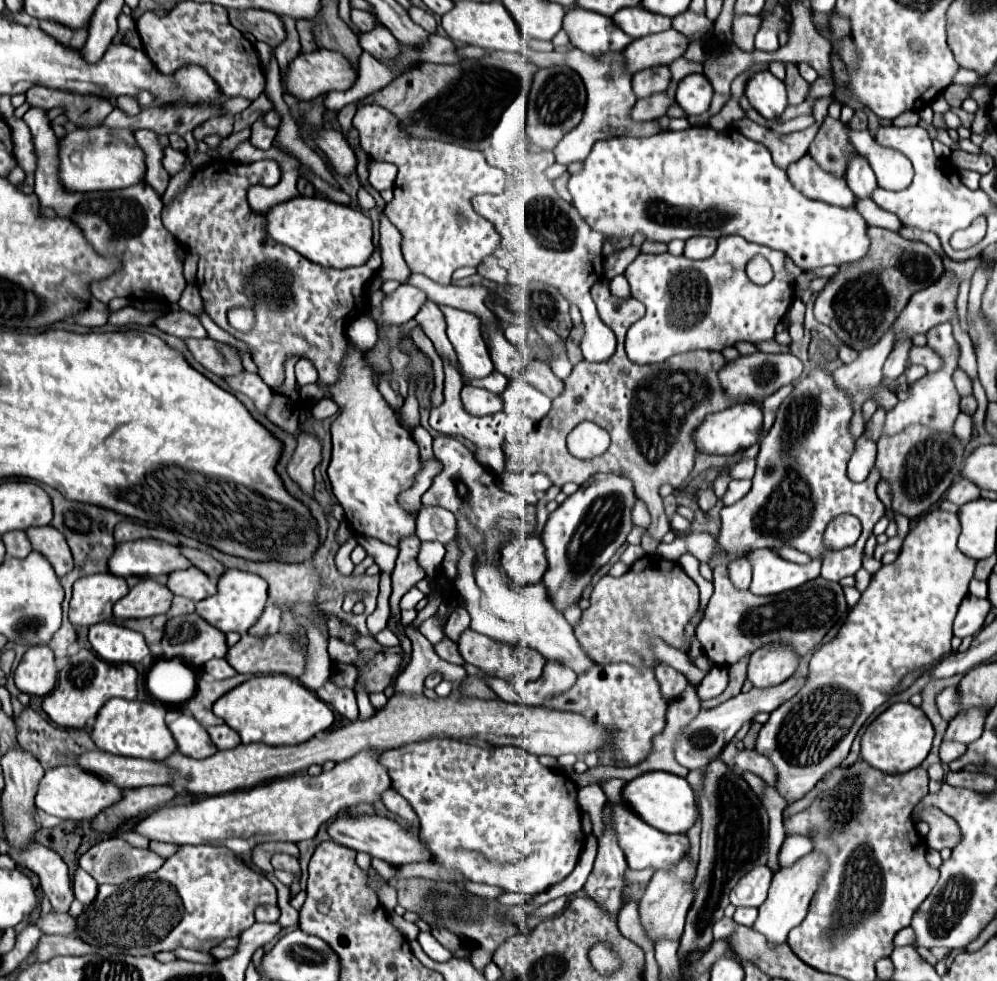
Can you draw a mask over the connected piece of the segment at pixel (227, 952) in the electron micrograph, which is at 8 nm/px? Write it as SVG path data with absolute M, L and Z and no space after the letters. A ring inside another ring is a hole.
M227 939L223 941L223 945L215 945L215 949L211 949L211 955L221 961L221 959L227 959L235 953L235 947L237 947L237 939Z

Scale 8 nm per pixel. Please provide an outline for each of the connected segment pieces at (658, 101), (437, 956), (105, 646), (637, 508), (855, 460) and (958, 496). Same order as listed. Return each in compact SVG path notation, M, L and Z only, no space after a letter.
M655 93L655 95L647 97L647 99L639 99L633 105L629 117L633 121L653 121L653 119L663 117L665 111L667 111L667 107L669 107L667 93Z
M425 931L425 933L419 933L419 937L417 937L417 941L419 941L419 945L423 947L423 951L433 959L433 961L439 961L439 963L443 963L443 961L447 961L449 957L451 957L451 951L447 951L429 931Z
M103 621L89 627L89 643L109 663L139 663L149 655L145 637L127 627Z
M635 501L635 505L633 505L633 523L635 525L641 525L641 527L649 527L649 523L651 523L651 519L649 519L649 511L647 511L647 505L643 505L643 501Z
M861 435L855 443L855 453L847 465L847 475L851 481L865 481L875 465L875 443Z
M961 479L959 483L953 483L953 485L951 485L951 489L947 491L945 499L951 501L951 503L955 503L957 507L961 507L961 505L965 505L965 503L969 503L969 501L979 499L979 489L977 489L973 483Z

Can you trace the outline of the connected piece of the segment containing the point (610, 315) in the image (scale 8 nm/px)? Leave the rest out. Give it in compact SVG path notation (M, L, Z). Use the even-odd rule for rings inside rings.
M607 279L597 281L591 289L591 297L597 305L599 317L613 329L617 339L625 339L625 333L635 323L635 317L645 315L645 307L633 297L621 299L611 295L607 285L609 285Z

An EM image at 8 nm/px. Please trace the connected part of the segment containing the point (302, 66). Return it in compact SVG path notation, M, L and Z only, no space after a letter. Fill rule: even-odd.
M317 49L311 53L299 53L283 71L281 85L283 85L285 93L289 93L301 101L311 101L329 91L345 91L355 83L355 79L357 79L357 71L351 67L351 63L341 53Z

